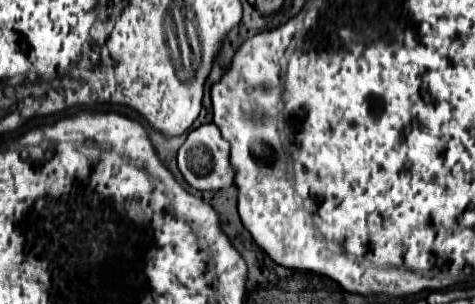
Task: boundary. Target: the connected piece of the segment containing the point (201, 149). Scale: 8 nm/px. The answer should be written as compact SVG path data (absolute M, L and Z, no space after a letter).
M202 124L200 128L192 130L186 138L186 142L180 146L178 150L178 168L184 176L184 180L204 192L204 190L222 190L234 184L234 170L230 166L228 160L228 144L224 142L224 138L220 136L220 130L214 124Z

